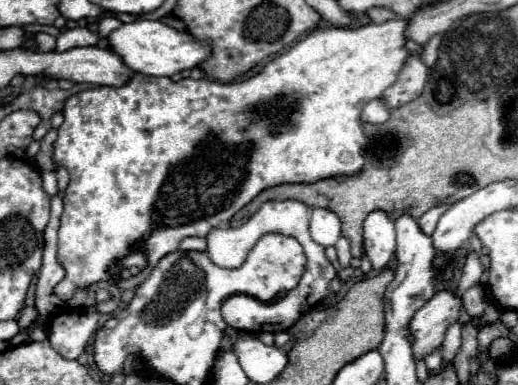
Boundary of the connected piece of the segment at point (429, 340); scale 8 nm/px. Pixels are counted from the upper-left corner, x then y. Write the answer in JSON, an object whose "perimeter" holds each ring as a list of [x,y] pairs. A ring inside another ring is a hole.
{"perimeter":[[[443,289],[433,295],[431,301],[427,301],[411,319],[409,327],[415,337],[413,351],[415,357],[421,359],[429,355],[435,347],[443,343],[445,331],[449,325],[457,323],[463,311],[463,301],[457,297],[457,293]]]}

